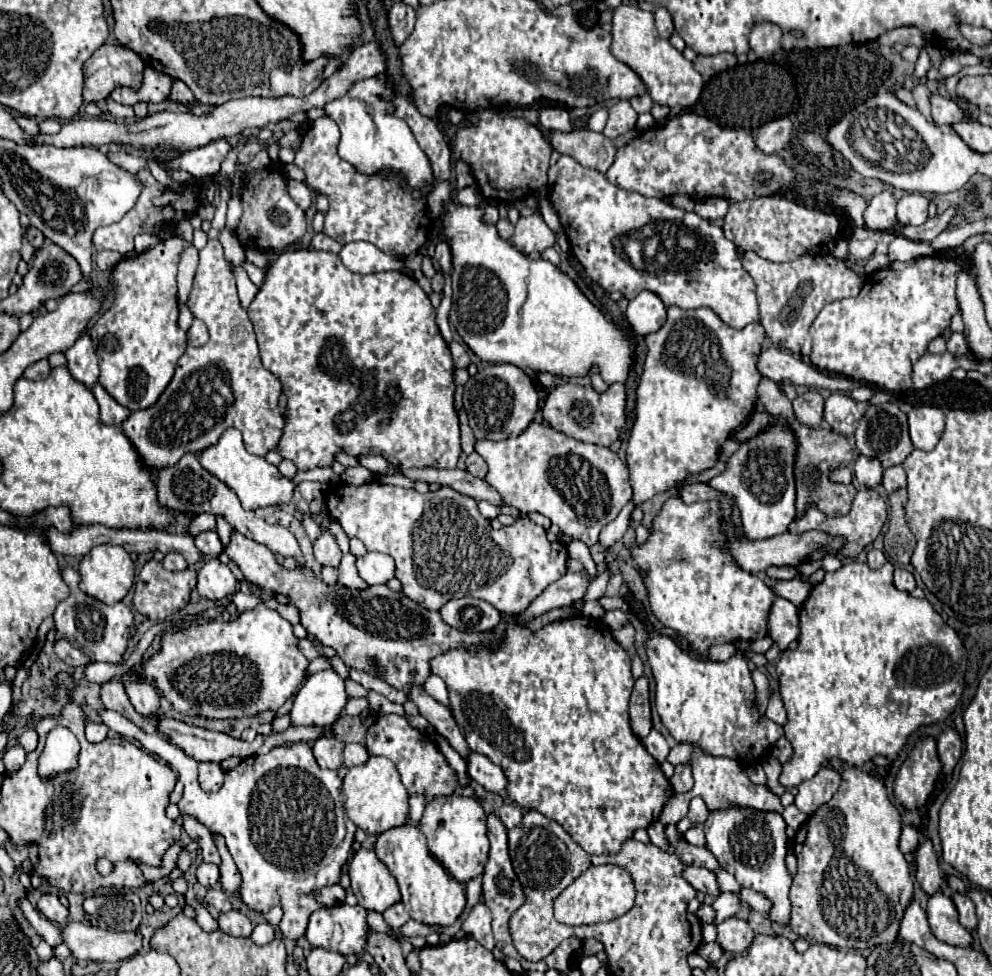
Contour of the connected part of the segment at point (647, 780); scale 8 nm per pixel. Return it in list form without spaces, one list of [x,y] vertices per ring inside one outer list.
[[[574,616],[574,618],[562,620],[562,622],[548,624],[542,630],[538,630],[536,634],[532,634],[530,628],[526,628],[526,626],[500,624],[500,626],[496,626],[496,630],[506,630],[506,638],[508,638],[506,646],[500,648],[498,652],[450,650],[448,654],[440,654],[432,660],[432,672],[438,674],[448,686],[450,710],[454,714],[456,724],[460,726],[472,752],[478,752],[478,754],[490,758],[496,766],[500,766],[504,770],[504,774],[508,778],[508,798],[510,800],[514,800],[524,810],[536,810],[536,812],[544,814],[546,818],[556,820],[572,836],[572,840],[580,848],[584,848],[588,854],[616,854],[616,850],[620,850],[622,842],[632,838],[636,828],[648,828],[652,822],[658,820],[660,810],[670,796],[670,790],[668,790],[670,784],[668,784],[666,776],[662,774],[658,762],[644,750],[638,736],[630,730],[628,700],[630,700],[630,692],[634,686],[632,674],[630,674],[630,662],[632,662],[630,656],[616,640],[612,640],[612,632],[602,620],[586,618],[586,616]]]

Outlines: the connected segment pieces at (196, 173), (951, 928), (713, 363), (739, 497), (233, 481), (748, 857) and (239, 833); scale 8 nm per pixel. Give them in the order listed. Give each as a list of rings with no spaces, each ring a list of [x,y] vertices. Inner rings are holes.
[[[216,140],[216,142],[210,142],[208,146],[202,146],[200,150],[192,150],[182,156],[170,158],[162,168],[164,170],[184,170],[192,174],[194,178],[208,178],[208,176],[218,174],[220,162],[224,160],[230,148],[232,146],[226,140]]]
[[[942,890],[928,898],[926,914],[928,914],[930,928],[938,940],[954,944],[954,946],[972,944],[970,932],[958,922],[958,912],[952,898],[946,896]]]
[[[668,306],[666,324],[646,336],[648,352],[636,390],[636,422],[626,448],[634,496],[618,518],[600,532],[600,544],[612,546],[626,534],[636,506],[674,488],[688,474],[716,464],[722,442],[754,412],[756,382],[762,378],[756,370],[756,350],[760,350],[762,342],[764,328],[760,324],[746,326],[740,332],[732,330],[708,308],[684,310]]]
[[[776,418],[776,422],[770,422],[760,434],[742,442],[738,452],[728,456],[724,472],[708,482],[712,488],[734,496],[748,540],[762,540],[782,534],[796,518],[796,452],[798,440],[794,430],[788,422]]]
[[[236,428],[224,430],[224,434],[220,436],[220,440],[216,444],[204,448],[198,454],[198,460],[212,476],[222,480],[226,486],[230,486],[238,494],[238,498],[246,510],[256,510],[256,508],[272,506],[272,504],[288,504],[292,498],[294,486],[300,480],[310,478],[310,474],[298,474],[292,482],[288,478],[284,478],[274,464],[266,462],[266,458],[246,452],[246,448],[242,444],[242,434]]]
[[[744,808],[712,812],[704,822],[706,850],[710,850],[716,856],[722,870],[736,876],[742,888],[752,888],[772,902],[766,916],[770,922],[778,926],[790,924],[788,892],[792,886],[792,876],[784,862],[788,852],[784,830],[786,830],[786,822],[780,814],[772,814],[772,812],[764,814],[758,810],[744,810]]]
[[[102,708],[98,716],[110,730],[140,742],[144,750],[168,760],[168,764],[180,772],[180,782],[184,784],[184,796],[178,802],[180,814],[192,816],[212,834],[224,836],[242,876],[242,902],[256,912],[268,912],[272,906],[280,904],[284,908],[284,918],[280,922],[282,934],[292,940],[304,936],[308,914],[320,908],[312,890],[332,886],[340,880],[340,870],[354,842],[356,826],[346,818],[338,772],[320,768],[312,748],[306,742],[296,742],[278,746],[266,756],[244,758],[236,768],[226,772],[220,792],[208,794],[196,780],[198,762],[192,756],[168,744],[160,734],[144,732],[114,710]]]

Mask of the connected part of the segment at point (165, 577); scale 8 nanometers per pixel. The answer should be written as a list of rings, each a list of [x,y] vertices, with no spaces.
[[[148,560],[144,564],[144,568],[140,570],[138,578],[136,578],[136,588],[134,588],[134,608],[146,616],[148,620],[152,622],[158,622],[158,620],[164,620],[168,618],[170,614],[186,608],[186,604],[190,602],[190,592],[192,592],[192,586],[190,582],[196,578],[196,572],[192,570],[182,570],[182,572],[168,572],[162,568],[160,562],[156,560]]]

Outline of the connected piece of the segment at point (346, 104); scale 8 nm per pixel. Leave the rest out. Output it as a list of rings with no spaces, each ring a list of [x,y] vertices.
[[[378,74],[356,82],[354,90],[348,90],[342,98],[328,102],[324,106],[324,112],[340,128],[338,154],[342,160],[352,164],[364,176],[400,176],[400,180],[410,188],[414,198],[428,198],[424,188],[434,184],[430,160],[418,146],[410,126],[402,118],[394,116],[394,98],[396,92],[392,82],[384,74]]]

